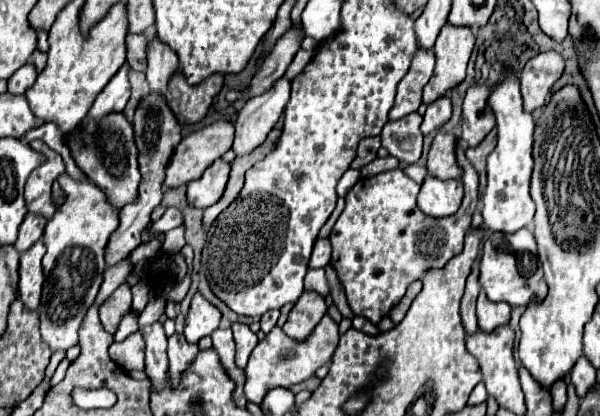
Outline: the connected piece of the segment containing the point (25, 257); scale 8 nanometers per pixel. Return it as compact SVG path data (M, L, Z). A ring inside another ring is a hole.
M42 241L32 245L28 251L20 253L20 281L18 281L18 299L26 305L26 309L38 307L38 297L42 293Z

